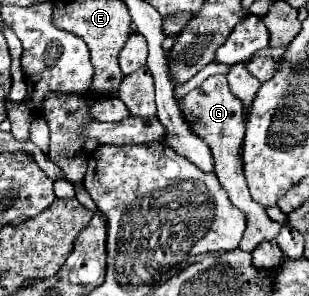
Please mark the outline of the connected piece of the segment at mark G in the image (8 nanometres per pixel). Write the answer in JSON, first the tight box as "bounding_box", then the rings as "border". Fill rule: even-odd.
{"bounding_box":[178,75,282,253],"border":[[[212,75],[212,77],[208,77],[196,89],[192,89],[184,97],[180,97],[178,103],[180,103],[182,117],[184,119],[192,119],[192,127],[196,127],[194,135],[204,139],[208,143],[208,147],[212,149],[214,163],[216,163],[216,175],[218,175],[220,185],[228,191],[228,199],[232,201],[234,207],[238,207],[240,211],[244,211],[244,215],[248,215],[248,227],[246,227],[244,237],[240,241],[240,249],[250,253],[264,239],[276,239],[276,235],[278,235],[282,225],[272,221],[266,215],[266,211],[264,211],[264,207],[260,203],[252,201],[252,197],[248,193],[248,187],[246,187],[244,169],[242,169],[242,163],[240,163],[240,145],[244,143],[242,103],[230,93],[226,75]]]}

